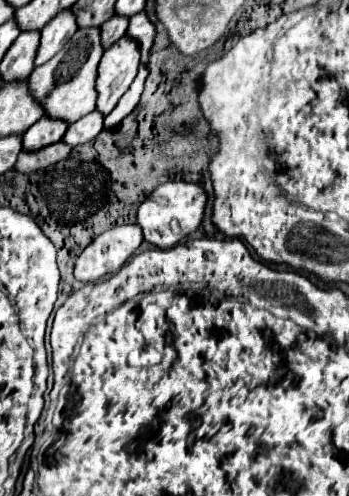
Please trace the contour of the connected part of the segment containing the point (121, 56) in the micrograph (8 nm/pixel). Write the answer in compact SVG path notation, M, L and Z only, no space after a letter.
M124 35L120 41L116 41L102 57L100 69L98 69L98 101L96 109L108 115L118 99L130 89L132 81L136 79L140 67L140 47L132 37Z

